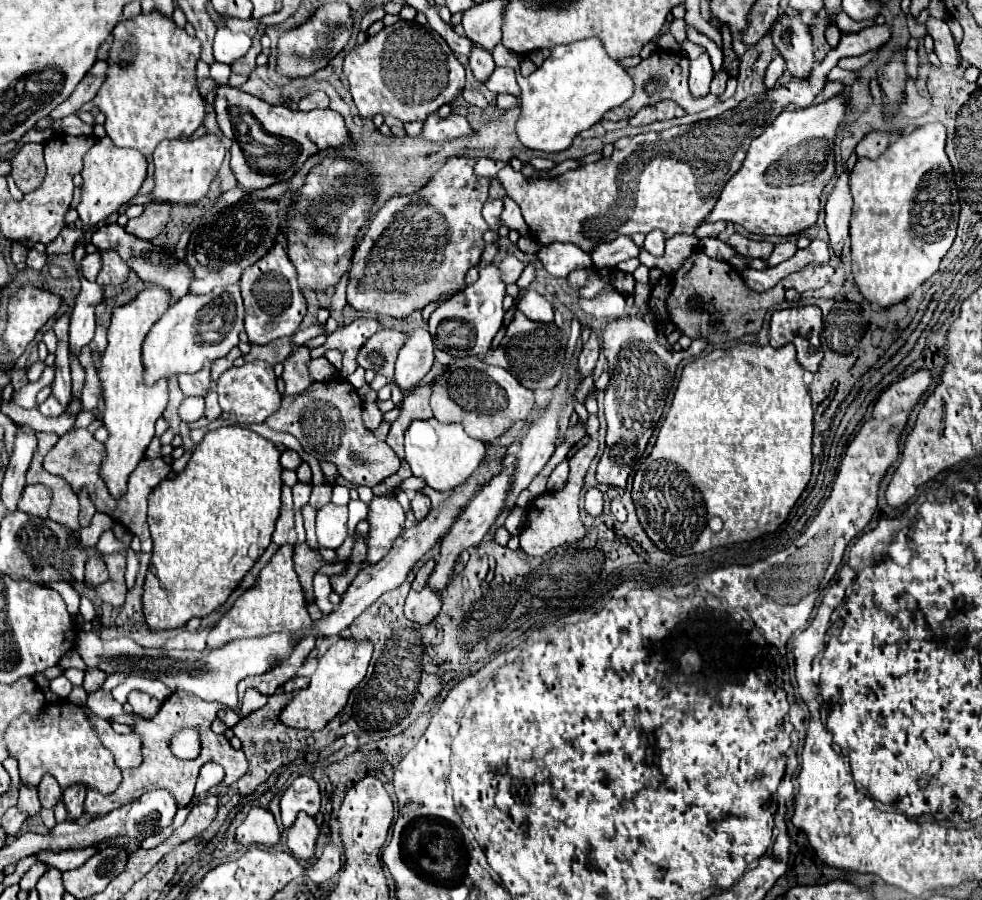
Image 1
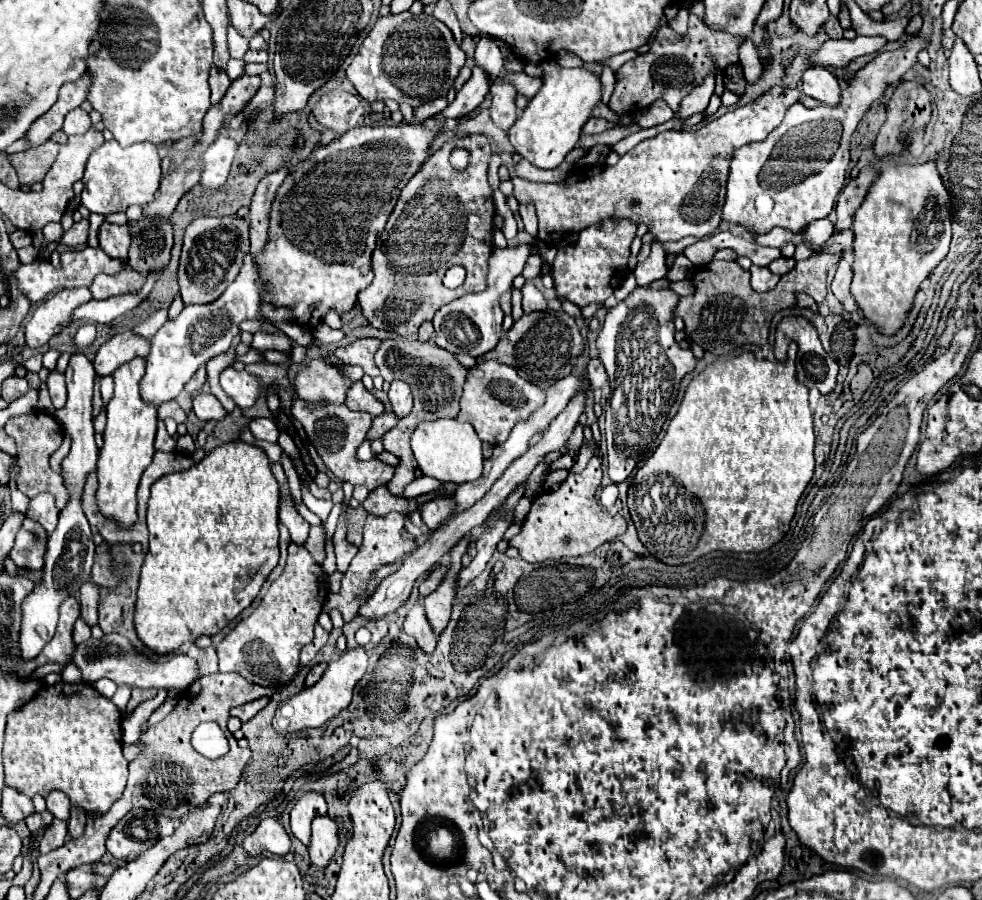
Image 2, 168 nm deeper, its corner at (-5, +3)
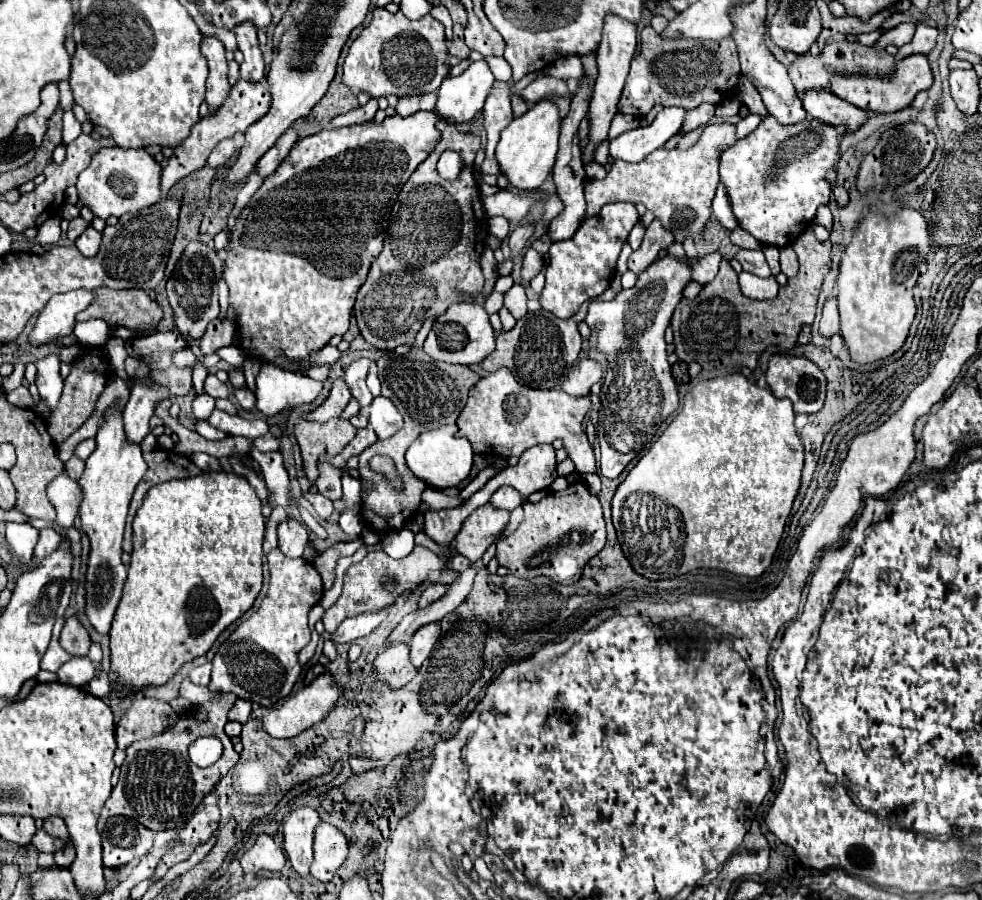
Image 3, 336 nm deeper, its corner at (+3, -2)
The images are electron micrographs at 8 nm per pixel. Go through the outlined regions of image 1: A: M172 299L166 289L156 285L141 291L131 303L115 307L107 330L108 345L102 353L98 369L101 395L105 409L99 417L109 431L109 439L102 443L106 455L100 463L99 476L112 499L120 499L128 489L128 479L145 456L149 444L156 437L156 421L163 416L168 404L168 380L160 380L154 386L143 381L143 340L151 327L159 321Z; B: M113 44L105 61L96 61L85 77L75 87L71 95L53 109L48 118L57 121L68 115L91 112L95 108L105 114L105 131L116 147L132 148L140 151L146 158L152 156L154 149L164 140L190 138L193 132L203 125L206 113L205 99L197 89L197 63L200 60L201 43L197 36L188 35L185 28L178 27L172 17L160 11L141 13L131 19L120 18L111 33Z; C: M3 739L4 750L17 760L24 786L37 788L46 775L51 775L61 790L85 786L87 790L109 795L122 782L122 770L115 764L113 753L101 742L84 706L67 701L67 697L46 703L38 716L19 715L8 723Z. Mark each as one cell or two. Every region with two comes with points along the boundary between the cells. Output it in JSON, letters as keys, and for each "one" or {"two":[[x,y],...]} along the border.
{"A":"one","B":{"two":[[106,61],[103,82],[92,98],[74,112]]},"C":"one"}

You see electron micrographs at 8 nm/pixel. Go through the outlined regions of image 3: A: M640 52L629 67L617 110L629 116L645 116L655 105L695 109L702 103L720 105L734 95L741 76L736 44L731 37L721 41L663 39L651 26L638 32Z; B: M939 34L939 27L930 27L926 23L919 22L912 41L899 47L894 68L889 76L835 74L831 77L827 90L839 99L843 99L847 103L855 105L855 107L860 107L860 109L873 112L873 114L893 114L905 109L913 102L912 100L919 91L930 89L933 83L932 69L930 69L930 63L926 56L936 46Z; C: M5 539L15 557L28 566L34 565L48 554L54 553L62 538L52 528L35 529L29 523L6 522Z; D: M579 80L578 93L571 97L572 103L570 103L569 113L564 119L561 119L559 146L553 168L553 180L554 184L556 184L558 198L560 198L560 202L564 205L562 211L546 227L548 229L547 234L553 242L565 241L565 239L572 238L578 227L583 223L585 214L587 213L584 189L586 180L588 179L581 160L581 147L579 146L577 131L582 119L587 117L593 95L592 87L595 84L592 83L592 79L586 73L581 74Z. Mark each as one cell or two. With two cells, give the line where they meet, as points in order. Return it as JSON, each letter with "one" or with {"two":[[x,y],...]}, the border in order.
{"A":"one","B":{"two":[[926,55],[919,52],[896,59]]},"C":{"two":[[39,532],[32,552],[34,562]]},"D":"one"}

